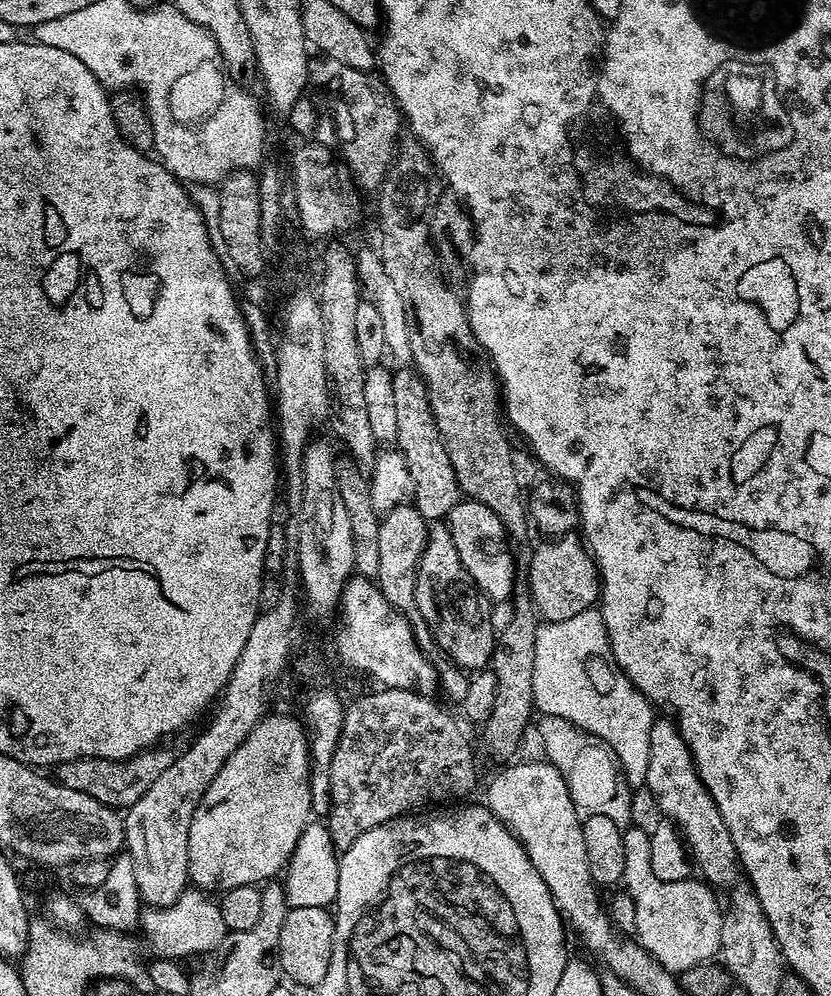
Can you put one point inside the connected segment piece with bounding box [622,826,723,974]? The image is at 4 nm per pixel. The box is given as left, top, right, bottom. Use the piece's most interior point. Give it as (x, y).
(679, 923)

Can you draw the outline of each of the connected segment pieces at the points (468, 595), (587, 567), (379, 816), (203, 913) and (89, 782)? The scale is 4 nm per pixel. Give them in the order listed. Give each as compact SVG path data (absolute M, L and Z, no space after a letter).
M434 520L428 524L428 541L424 547L424 553L420 559L420 566L416 569L416 603L414 605L415 611L424 619L425 625L429 629L432 628L436 631L436 640L440 643L440 648L457 664L460 668L468 668L467 670L484 670L489 667L492 651L496 645L497 633L492 631L492 627L488 624L488 610L490 607L490 601L483 592L480 591L480 587L470 578L470 574L462 566L462 558L458 558L458 549L454 546L454 538L450 538L450 530L448 529L447 523L444 520Z
M574 532L564 533L563 536L553 540L544 540L534 552L528 564L528 577L526 583L532 596L537 615L545 622L566 621L575 615L584 613L599 601L600 584L599 573L590 552L584 547L583 539Z
M381 687L361 700L349 703L344 709L342 738L338 738L338 750L334 752L332 779L332 808L328 811L326 825L333 846L343 850L354 846L366 830L389 824L403 817L411 808L423 804L440 804L455 796L468 796L476 784L476 760L472 748L464 737L456 720L444 708L435 704L435 699L411 692L408 688Z
M192 886L183 892L174 902L165 908L148 908L142 916L144 936L152 943L156 954L171 954L176 958L188 956L191 952L212 952L219 949L226 935L228 927L222 919L219 903L211 895Z
M164 747L145 748L137 756L131 756L129 760L107 760L93 756L74 758L70 762L55 765L54 779L56 783L70 790L90 794L90 798L102 802L108 808L127 810L134 802L138 802L138 798L142 798L142 794L146 794L146 790L150 790L154 778L159 778L175 762L178 755L177 749Z

